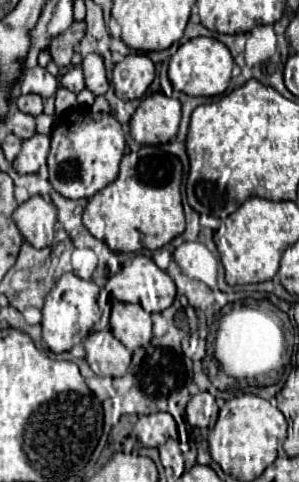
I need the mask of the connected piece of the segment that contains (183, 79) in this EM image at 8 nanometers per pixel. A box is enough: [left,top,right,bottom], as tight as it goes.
[168,37,234,97]

